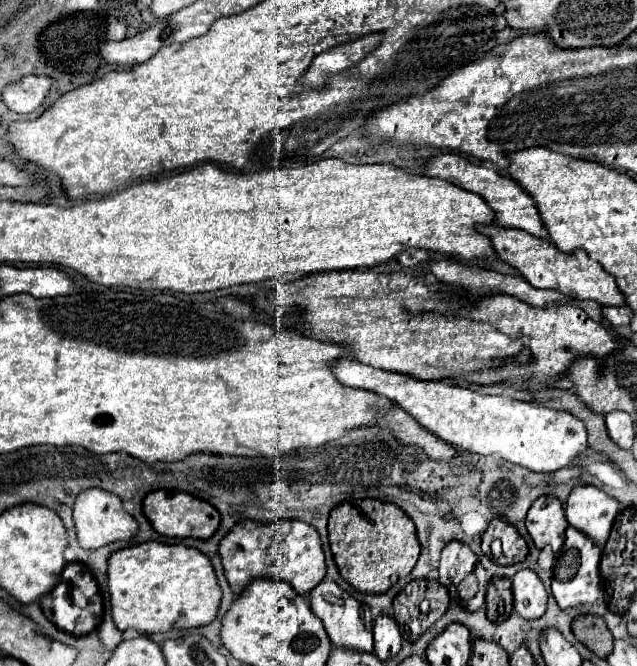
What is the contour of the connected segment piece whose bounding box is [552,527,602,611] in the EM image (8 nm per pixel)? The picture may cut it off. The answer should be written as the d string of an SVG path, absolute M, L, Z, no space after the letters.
M568 527L566 541L560 555L568 555L568 551L576 551L580 557L578 571L572 579L560 581L556 575L552 577L552 595L560 609L572 609L578 605L594 603L602 595L600 587L600 555L602 551L580 531Z

